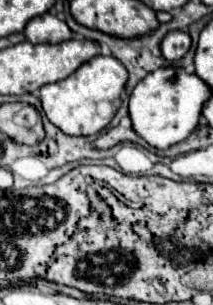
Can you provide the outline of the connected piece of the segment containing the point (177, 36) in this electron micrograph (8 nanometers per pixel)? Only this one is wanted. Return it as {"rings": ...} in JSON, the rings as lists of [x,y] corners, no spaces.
{"rings":[[[173,30],[161,42],[161,56],[165,60],[179,60],[187,54],[189,46],[191,46],[189,34],[183,30]]]}

